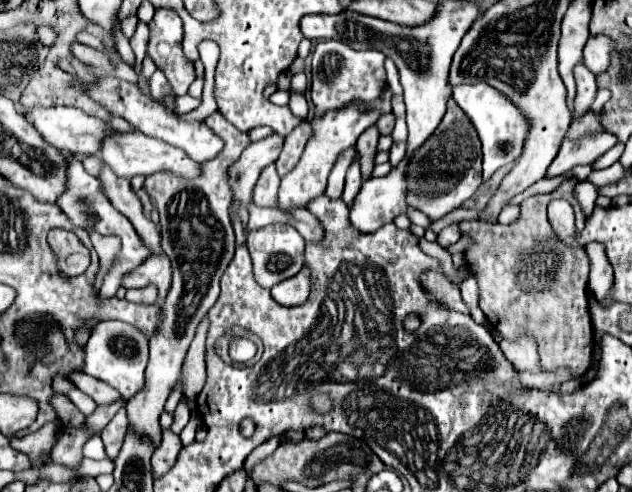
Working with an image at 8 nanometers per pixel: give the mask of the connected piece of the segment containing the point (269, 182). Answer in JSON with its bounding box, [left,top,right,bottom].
[254,164,278,208]

